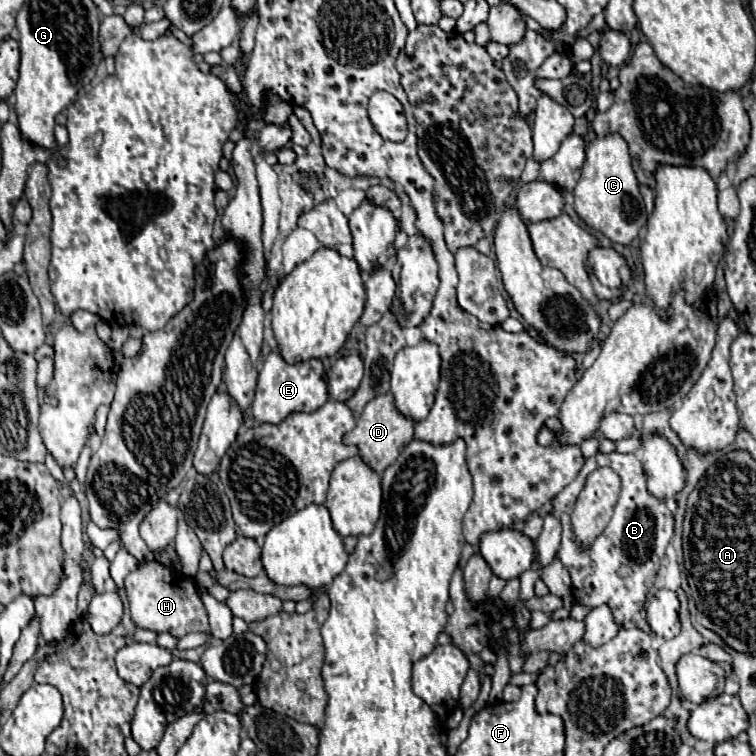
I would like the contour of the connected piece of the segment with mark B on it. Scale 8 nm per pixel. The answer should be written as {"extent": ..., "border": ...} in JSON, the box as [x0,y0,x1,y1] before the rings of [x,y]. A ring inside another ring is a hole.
{"extent":[552,453,674,625],"border":[[[596,453],[590,457],[578,477],[554,497],[554,511],[552,511],[560,521],[562,521],[562,545],[558,549],[560,561],[568,567],[570,577],[572,577],[572,589],[574,589],[574,599],[582,605],[588,607],[598,607],[598,605],[610,605],[614,619],[622,625],[634,617],[636,611],[644,607],[646,595],[648,595],[648,585],[656,577],[656,561],[664,557],[666,545],[670,543],[674,535],[674,517],[668,511],[664,501],[658,501],[650,497],[646,489],[646,477],[642,471],[642,461],[636,455],[620,455],[620,453],[610,453],[602,455]],[[598,467],[610,467],[620,475],[622,487],[618,495],[618,503],[614,505],[614,515],[606,529],[594,539],[594,543],[582,547],[572,531],[572,509],[578,499],[578,493],[586,485],[586,477],[594,473]],[[626,567],[626,573],[620,575],[620,569]]]}

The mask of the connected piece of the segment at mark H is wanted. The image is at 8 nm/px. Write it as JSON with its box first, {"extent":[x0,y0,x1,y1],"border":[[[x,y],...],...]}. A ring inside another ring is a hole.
{"extent":[124,561,208,639],"border":[[[148,561],[126,575],[124,589],[130,603],[132,621],[136,623],[136,627],[160,633],[168,631],[178,639],[192,631],[208,631],[208,613],[200,599],[198,585],[194,583],[194,579],[174,569],[168,569],[158,561]]]}

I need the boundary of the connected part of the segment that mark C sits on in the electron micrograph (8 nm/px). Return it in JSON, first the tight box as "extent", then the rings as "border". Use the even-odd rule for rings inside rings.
{"extent":[574,133,646,245],"border":[[[620,133],[598,137],[586,147],[582,175],[574,187],[574,209],[586,225],[602,231],[610,241],[630,245],[640,237],[640,231],[646,225],[646,209],[632,171],[628,145]]]}

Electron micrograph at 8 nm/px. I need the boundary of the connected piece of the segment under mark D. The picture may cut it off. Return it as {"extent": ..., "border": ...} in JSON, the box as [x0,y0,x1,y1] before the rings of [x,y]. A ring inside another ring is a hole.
{"extent":[344,393,416,475],"border":[[[386,393],[386,395],[374,397],[364,407],[364,411],[358,419],[358,425],[350,433],[346,433],[344,441],[346,441],[346,445],[356,445],[360,449],[360,457],[374,471],[378,471],[382,475],[384,469],[390,467],[398,459],[402,449],[414,439],[414,425],[416,425],[416,421],[412,421],[410,417],[404,417],[402,413],[398,413],[392,393]]]}

